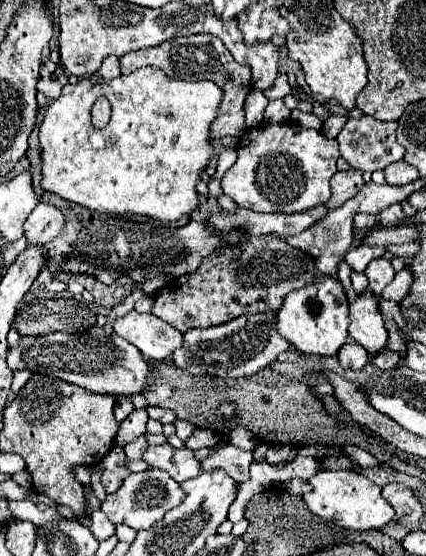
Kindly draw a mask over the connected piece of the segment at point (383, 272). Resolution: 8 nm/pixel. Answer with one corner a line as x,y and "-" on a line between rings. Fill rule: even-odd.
380,257
380,259
374,259
374,263
370,263
368,267
366,267
366,277
368,277
368,291
370,293
374,293
376,297
380,297
380,293
384,291
384,287
388,285
388,283
392,283
392,279
394,279
394,267
392,267
392,263
390,261
386,261
384,257

